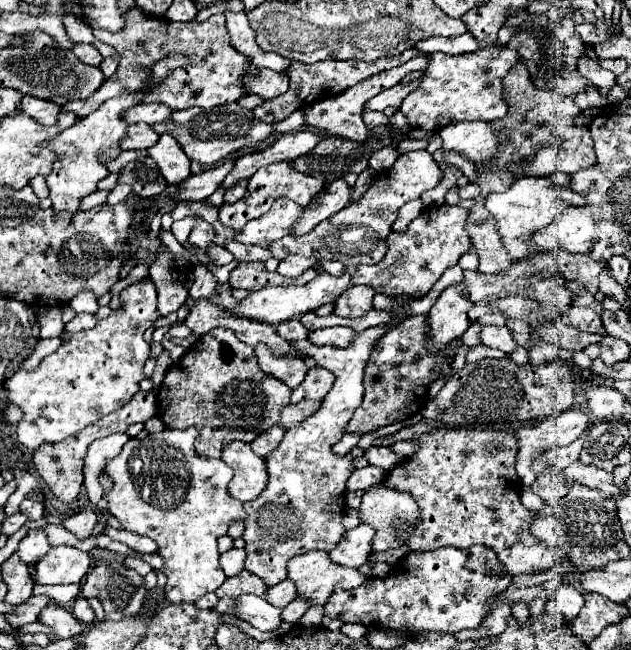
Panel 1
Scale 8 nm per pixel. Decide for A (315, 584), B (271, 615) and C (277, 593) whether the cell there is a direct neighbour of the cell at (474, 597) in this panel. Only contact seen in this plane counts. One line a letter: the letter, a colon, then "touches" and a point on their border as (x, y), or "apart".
A: touches (345, 589)
B: apart
C: apart

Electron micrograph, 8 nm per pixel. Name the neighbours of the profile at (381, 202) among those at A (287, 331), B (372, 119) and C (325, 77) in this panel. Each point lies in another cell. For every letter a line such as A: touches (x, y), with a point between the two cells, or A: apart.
A: apart
B: apart
C: apart

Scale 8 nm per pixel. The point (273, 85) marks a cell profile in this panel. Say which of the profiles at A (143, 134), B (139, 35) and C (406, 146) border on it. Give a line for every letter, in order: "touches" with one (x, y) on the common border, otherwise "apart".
A: apart
B: touches (243, 76)
C: apart

